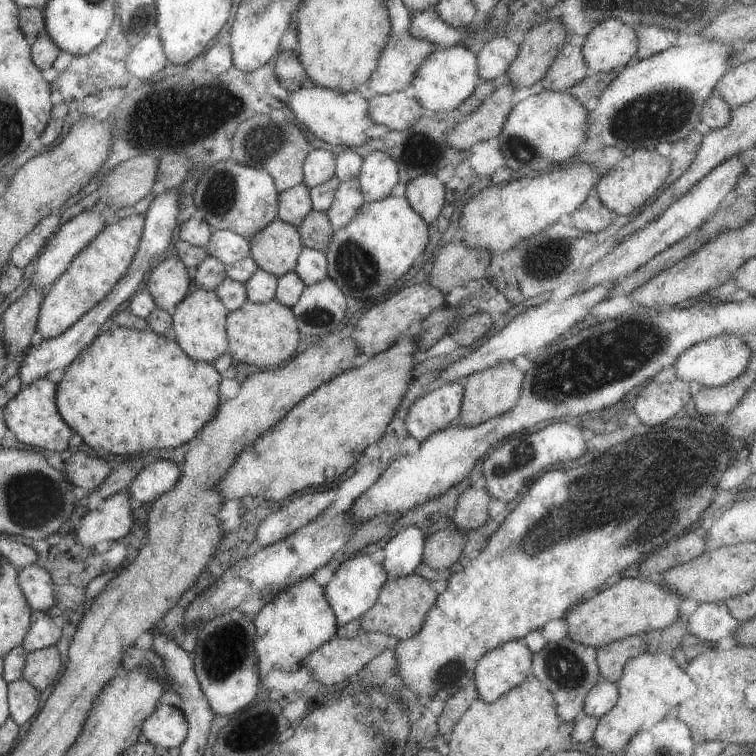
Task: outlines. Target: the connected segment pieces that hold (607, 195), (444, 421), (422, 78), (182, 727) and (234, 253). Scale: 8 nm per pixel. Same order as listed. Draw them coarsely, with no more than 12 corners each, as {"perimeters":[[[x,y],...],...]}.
{"perimeters":[[[654,148],[623,156],[594,191],[616,215],[635,214],[664,187]],[[463,383],[420,395],[404,417],[423,442],[459,414]],[[436,48],[406,92],[454,112],[477,83],[476,50]],[[159,705],[145,718],[138,741],[179,746],[187,724],[176,706]],[[227,230],[212,231],[207,255],[233,264],[249,256],[249,241]]]}

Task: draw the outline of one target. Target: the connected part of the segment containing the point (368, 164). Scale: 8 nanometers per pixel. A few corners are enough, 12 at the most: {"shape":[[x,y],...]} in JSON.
{"shape":[[367,153],[356,179],[363,200],[385,198],[399,180],[397,164]]}

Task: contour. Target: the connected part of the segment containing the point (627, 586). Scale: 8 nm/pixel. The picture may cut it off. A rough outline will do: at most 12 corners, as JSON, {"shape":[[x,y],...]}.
{"shape":[[622,578],[562,615],[565,638],[597,648],[661,629],[679,594]]}

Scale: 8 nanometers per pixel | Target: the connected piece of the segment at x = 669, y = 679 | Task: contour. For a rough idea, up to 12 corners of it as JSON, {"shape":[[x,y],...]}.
{"shape":[[671,652],[623,665],[615,706],[573,721],[573,742],[623,752],[695,694]]}

